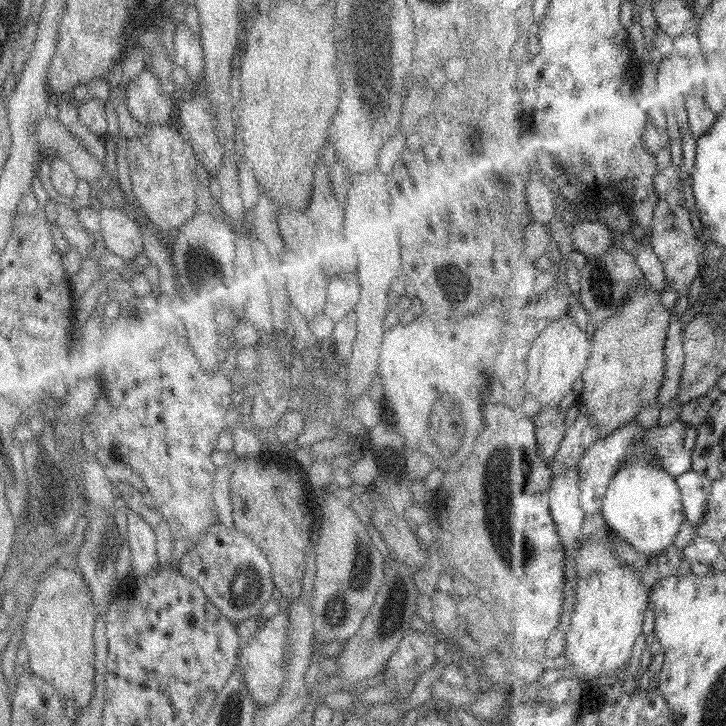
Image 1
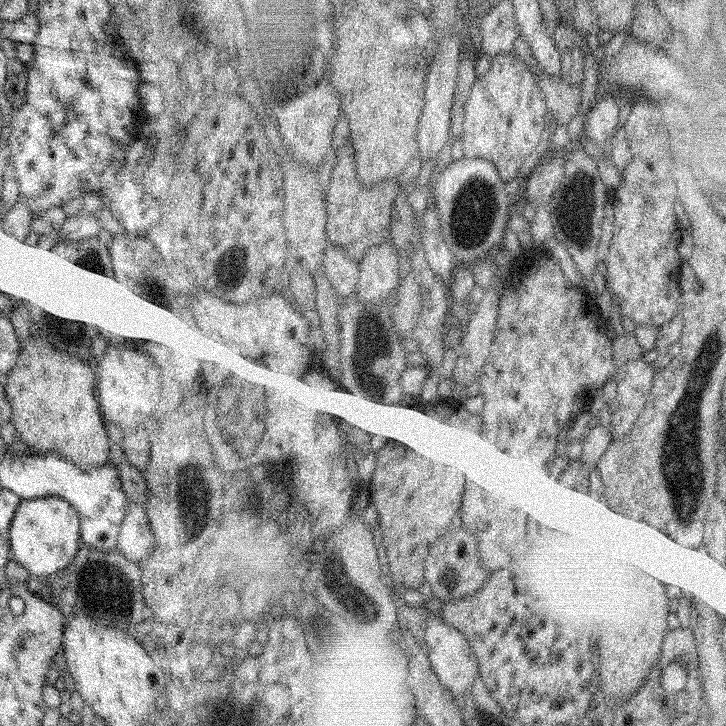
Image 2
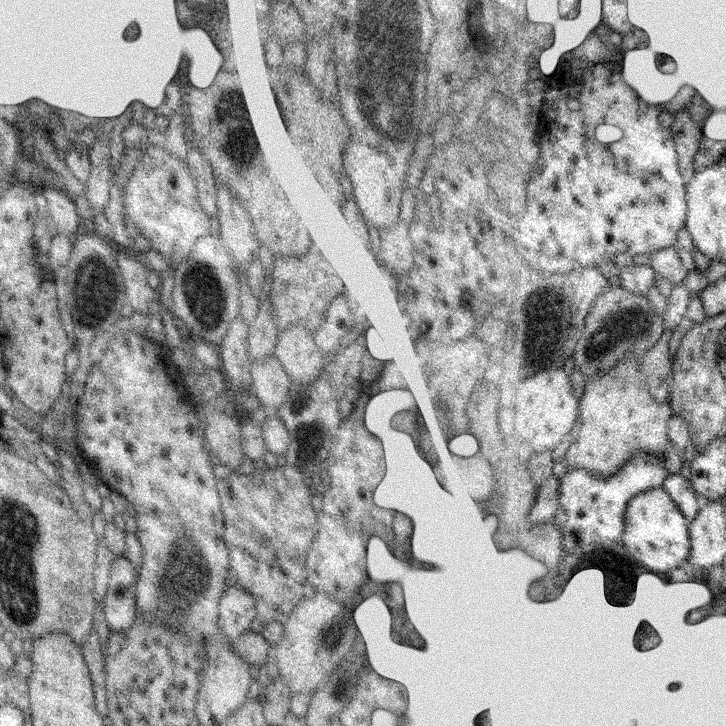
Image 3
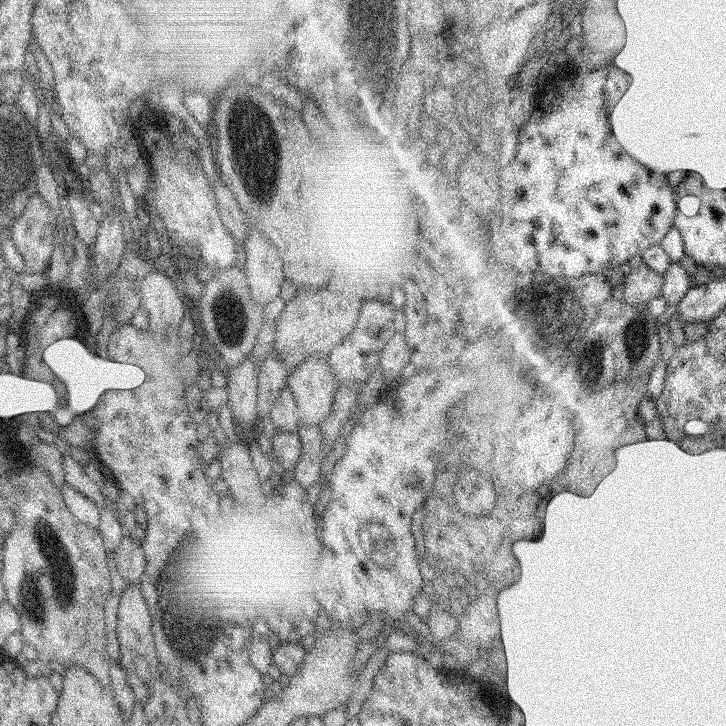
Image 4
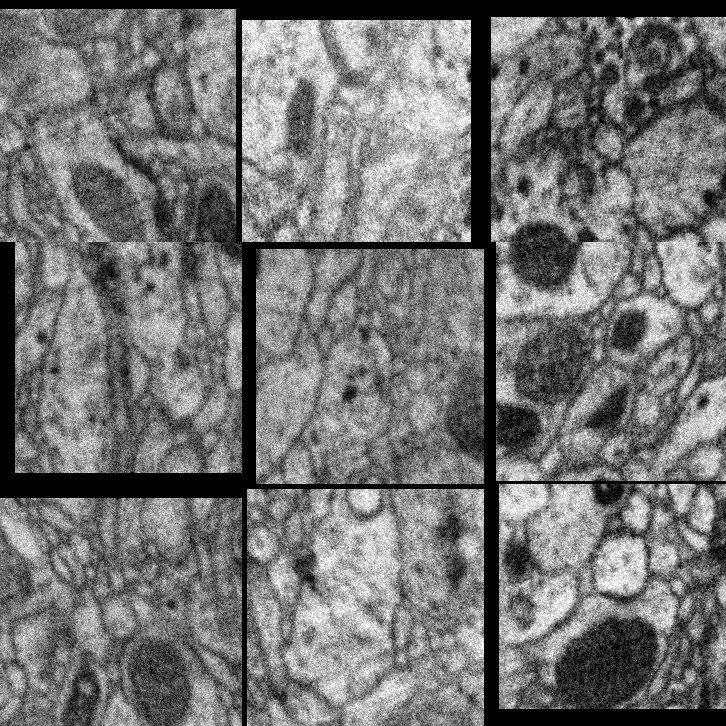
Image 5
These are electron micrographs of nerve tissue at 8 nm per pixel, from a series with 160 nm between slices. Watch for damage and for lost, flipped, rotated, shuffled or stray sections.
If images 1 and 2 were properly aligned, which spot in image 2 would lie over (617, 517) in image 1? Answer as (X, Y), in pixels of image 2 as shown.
(72, 528)

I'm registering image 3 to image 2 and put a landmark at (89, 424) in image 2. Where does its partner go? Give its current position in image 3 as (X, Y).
(593, 411)

